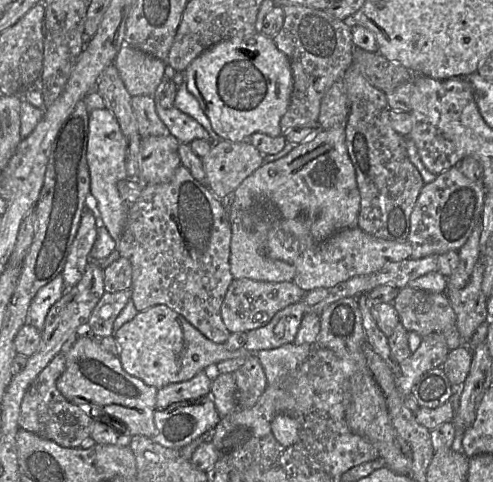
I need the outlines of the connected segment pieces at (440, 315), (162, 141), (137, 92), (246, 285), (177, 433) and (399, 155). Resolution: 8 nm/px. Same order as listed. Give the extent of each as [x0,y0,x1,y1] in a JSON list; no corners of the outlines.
[[393,286,466,350],[139,134,181,185],[114,45,167,97],[221,279,306,332],[151,396,220,450],[345,100,424,242]]

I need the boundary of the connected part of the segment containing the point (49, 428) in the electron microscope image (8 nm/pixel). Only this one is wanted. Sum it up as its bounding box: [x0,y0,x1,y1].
[18,351,95,448]

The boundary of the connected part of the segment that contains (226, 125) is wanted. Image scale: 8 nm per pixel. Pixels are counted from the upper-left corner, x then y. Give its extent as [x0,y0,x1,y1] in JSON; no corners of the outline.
[183,32,293,141]

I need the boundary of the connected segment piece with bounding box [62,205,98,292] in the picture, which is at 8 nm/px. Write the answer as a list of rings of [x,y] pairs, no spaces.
[[[92,205],[82,214],[80,225],[64,265],[62,276],[66,290],[74,287],[83,277],[89,255],[95,243],[98,219]]]

